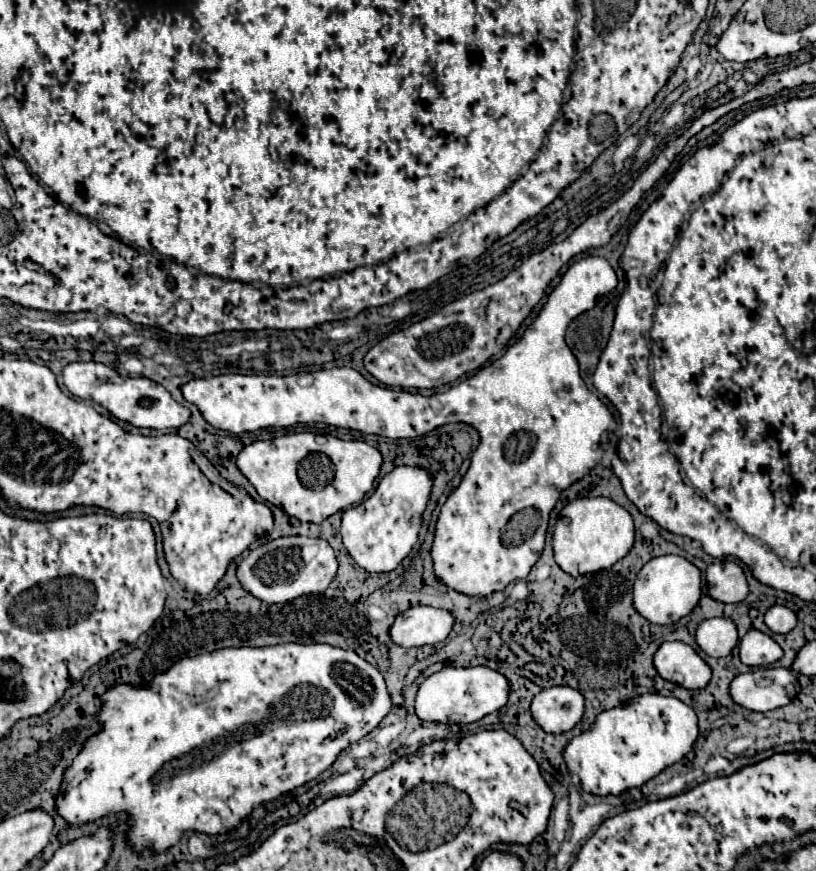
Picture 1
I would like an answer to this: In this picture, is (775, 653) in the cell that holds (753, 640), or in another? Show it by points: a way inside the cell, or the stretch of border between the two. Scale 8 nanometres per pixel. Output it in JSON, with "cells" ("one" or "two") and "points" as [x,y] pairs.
{"cells":"one","points":[[763,648]]}

